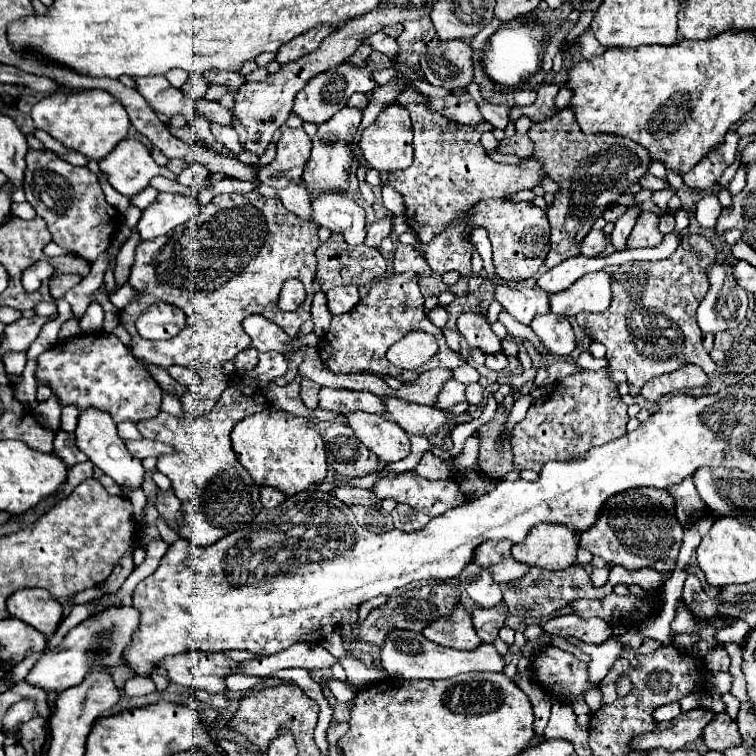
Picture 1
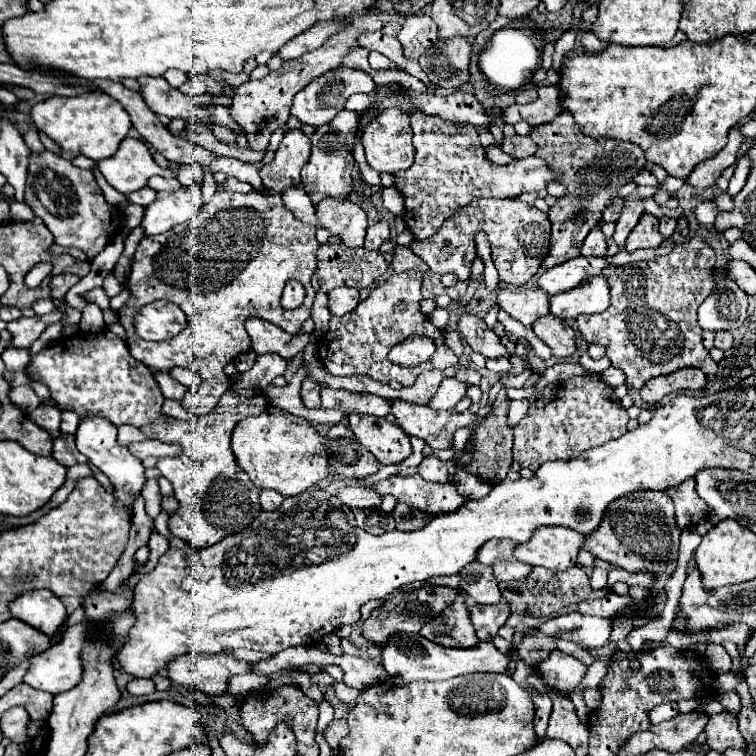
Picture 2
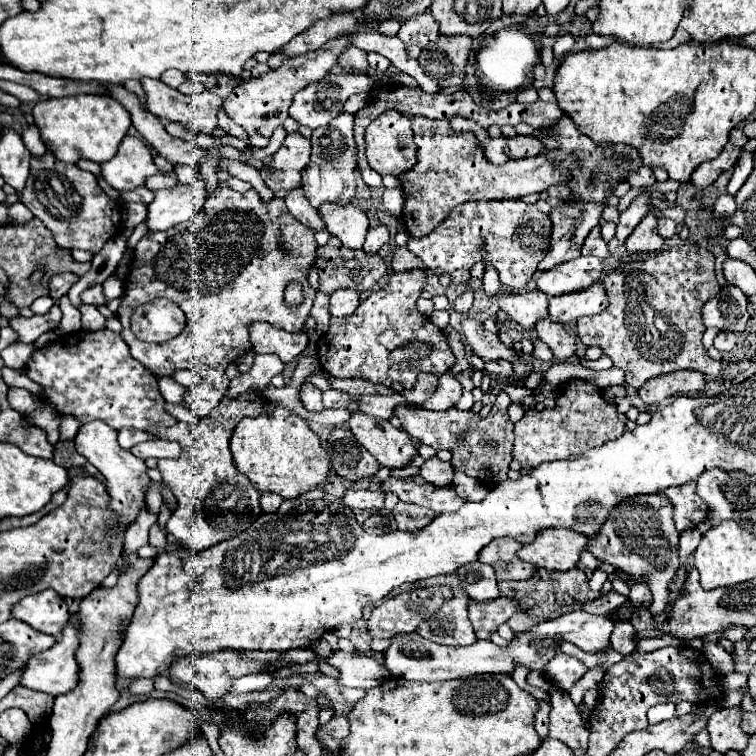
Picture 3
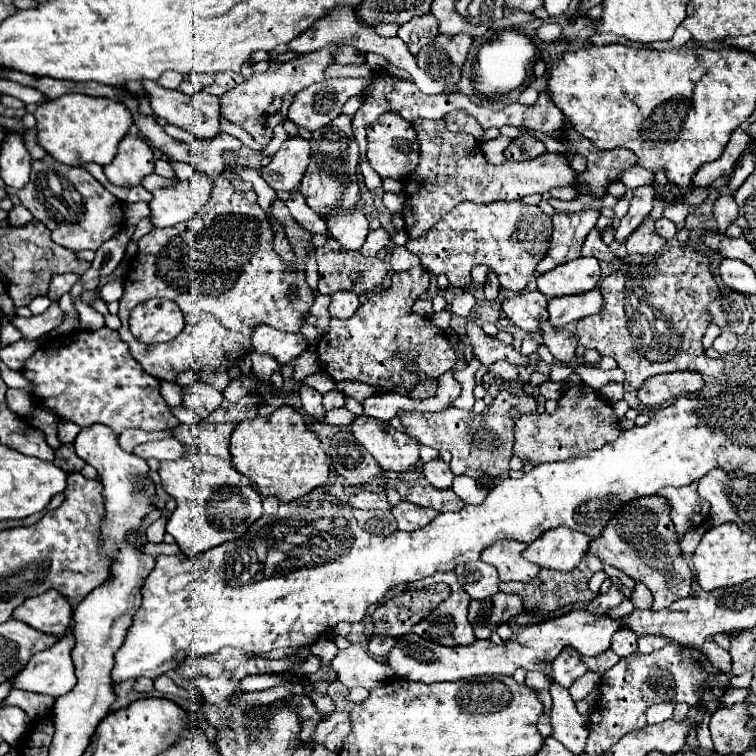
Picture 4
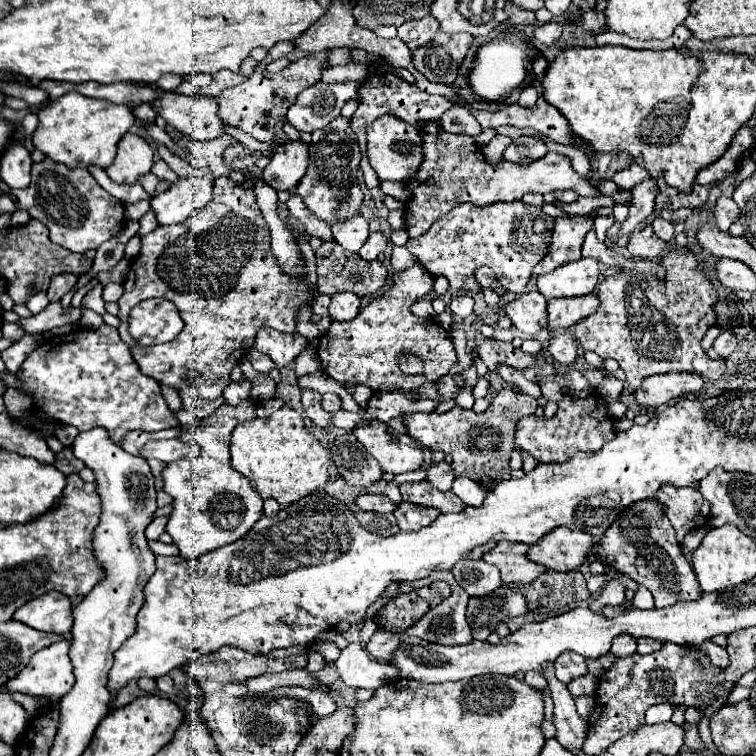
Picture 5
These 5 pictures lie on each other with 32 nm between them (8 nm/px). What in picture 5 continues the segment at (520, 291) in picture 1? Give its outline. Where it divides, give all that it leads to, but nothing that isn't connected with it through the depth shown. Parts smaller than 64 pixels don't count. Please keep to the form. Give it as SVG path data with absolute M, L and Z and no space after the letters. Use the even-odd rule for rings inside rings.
M540 292L522 294L516 300L508 302L504 310L506 310L506 316L512 320L512 324L530 336L538 334L548 322L546 298L542 298Z

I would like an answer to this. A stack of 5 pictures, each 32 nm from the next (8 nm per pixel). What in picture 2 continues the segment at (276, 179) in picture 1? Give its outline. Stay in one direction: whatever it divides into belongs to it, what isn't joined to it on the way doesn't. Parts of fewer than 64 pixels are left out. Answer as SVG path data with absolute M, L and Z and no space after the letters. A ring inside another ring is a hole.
M286 130L284 138L276 150L274 160L268 166L260 168L262 184L276 190L276 192L284 190L286 186L298 186L300 184L300 170L308 162L308 158L310 158L310 138L302 130Z

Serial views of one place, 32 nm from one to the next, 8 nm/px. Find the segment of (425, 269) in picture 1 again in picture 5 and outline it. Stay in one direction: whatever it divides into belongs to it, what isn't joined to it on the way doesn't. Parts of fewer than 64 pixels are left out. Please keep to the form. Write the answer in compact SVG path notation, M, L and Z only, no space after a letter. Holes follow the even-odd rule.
M394 246L390 262L392 262L392 268L394 268L394 270L404 270L404 268L414 266L414 256L408 254L406 246Z

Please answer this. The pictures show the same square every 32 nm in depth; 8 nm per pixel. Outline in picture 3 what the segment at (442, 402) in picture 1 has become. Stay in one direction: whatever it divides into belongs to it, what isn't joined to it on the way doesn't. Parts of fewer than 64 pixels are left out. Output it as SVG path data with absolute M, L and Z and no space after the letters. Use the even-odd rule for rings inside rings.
M445 373L440 377L434 396L430 400L426 400L426 404L422 404L422 406L428 408L428 410L446 410L446 408L452 408L458 402L458 398L462 396L462 392L464 392L462 384L454 376Z

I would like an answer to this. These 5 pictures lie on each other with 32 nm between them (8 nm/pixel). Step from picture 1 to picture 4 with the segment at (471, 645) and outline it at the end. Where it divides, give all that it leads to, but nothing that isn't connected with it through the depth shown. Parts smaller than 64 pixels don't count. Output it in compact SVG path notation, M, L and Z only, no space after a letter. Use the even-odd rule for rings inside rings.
M434 574L430 578L420 580L420 584L430 582L446 582L452 586L452 596L434 610L434 614L428 620L422 620L418 626L414 626L414 634L428 638L432 642L444 644L444 646L466 646L474 642L474 632L468 622L468 604L470 596L462 590L458 578L450 574Z

